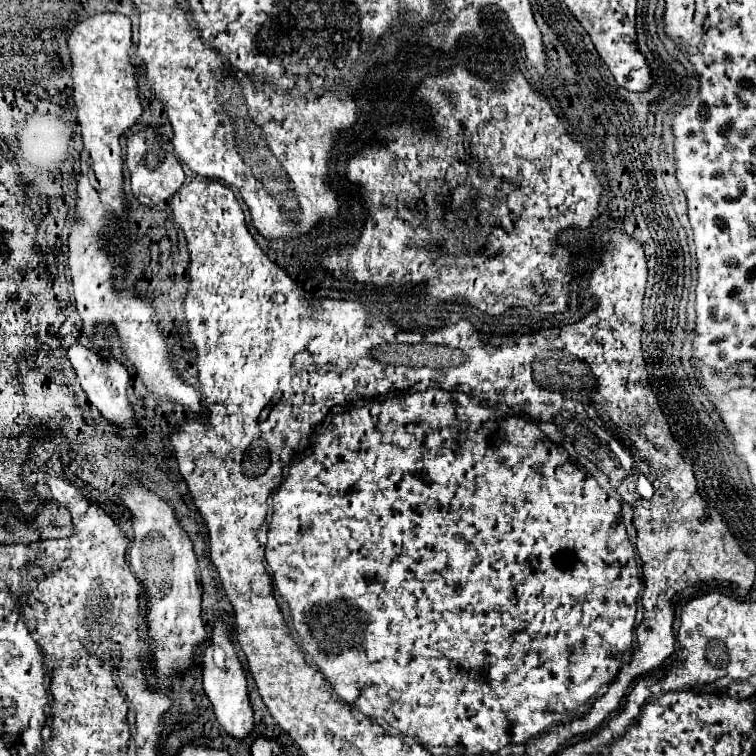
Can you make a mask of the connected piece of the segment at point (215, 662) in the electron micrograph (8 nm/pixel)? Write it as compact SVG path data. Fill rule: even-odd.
M221 621L213 625L211 645L205 647L203 651L203 689L213 705L213 713L221 723L221 727L237 741L245 741L253 731L253 707L247 695L247 679L245 679L243 665L237 659L235 647L229 641L227 627Z

